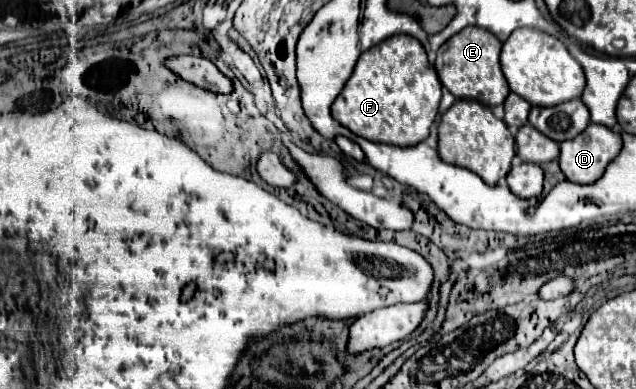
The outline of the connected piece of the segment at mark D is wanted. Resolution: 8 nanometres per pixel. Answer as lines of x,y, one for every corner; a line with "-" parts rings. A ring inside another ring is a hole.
591,123
575,139
561,143
561,171
573,183
593,183
603,175
607,163
613,161
619,151
619,133
605,125

